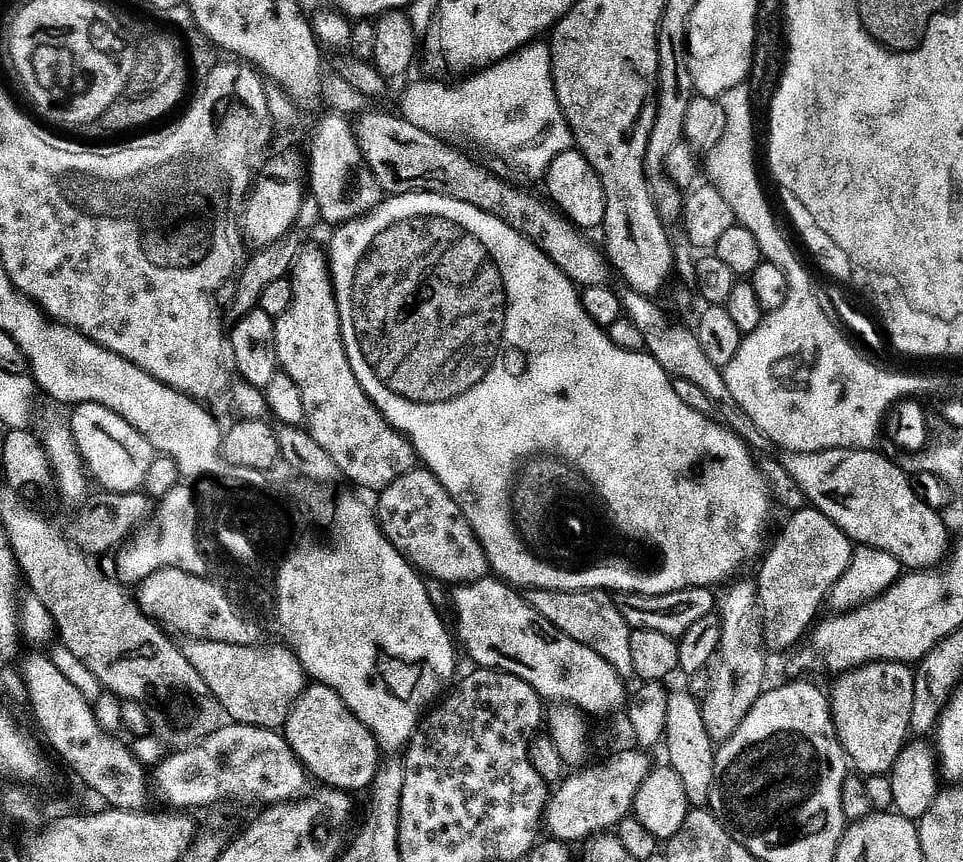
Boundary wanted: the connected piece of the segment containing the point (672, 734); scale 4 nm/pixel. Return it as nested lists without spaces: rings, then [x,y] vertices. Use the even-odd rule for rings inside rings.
[[[668,692],[666,702],[666,724],[662,748],[668,751],[667,763],[682,778],[682,786],[686,789],[689,805],[707,805],[710,798],[710,782],[716,761],[717,745],[706,734],[706,722],[702,722],[700,700],[688,692]]]

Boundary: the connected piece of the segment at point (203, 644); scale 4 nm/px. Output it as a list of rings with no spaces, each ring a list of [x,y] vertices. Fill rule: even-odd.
[[[185,639],[180,653],[202,674],[229,721],[259,728],[283,729],[294,703],[305,690],[306,673],[296,653],[284,648],[260,648],[256,644],[227,644],[213,640]]]

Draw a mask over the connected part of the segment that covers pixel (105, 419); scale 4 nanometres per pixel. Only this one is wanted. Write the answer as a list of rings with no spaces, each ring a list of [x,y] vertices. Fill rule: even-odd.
[[[77,404],[71,412],[72,433],[91,479],[95,483],[97,480],[105,493],[140,492],[146,470],[150,470],[154,458],[150,442],[146,442],[146,438],[142,438],[126,418],[114,414],[114,410],[106,410],[106,406]]]

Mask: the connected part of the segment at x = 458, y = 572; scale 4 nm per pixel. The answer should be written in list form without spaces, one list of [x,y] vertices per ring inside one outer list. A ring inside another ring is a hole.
[[[417,466],[402,478],[395,480],[389,488],[383,489],[380,496],[380,516],[378,523],[384,530],[384,536],[395,548],[402,549],[405,556],[425,577],[433,576],[447,586],[472,584],[475,580],[483,580],[489,575],[490,565],[484,548],[478,542],[470,522],[466,522],[466,514],[454,502],[452,495],[438,482],[438,478],[427,468]]]

